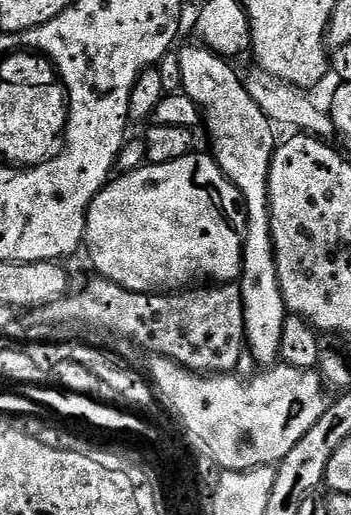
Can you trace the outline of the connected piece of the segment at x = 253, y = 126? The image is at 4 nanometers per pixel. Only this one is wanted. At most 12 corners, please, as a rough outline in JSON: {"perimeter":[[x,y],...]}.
{"perimeter":[[192,42],[181,91],[245,202],[245,342],[281,359],[287,318],[269,212],[279,142],[232,62]]}

